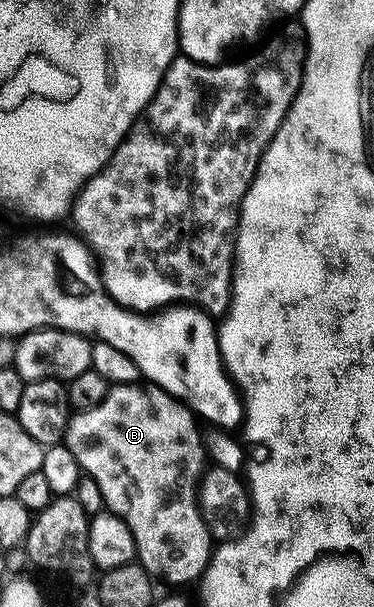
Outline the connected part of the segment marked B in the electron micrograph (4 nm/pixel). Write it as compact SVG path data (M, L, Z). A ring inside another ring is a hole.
M131 384L128 386L111 385L108 396L104 396L104 400L100 404L96 404L96 408L77 411L71 417L66 429L64 444L70 449L72 456L76 456L83 475L93 478L96 480L96 484L100 486L105 509L109 513L120 516L124 520L124 524L128 524L128 528L132 528L132 540L136 544L137 561L155 579L163 578L166 582L190 582L193 578L194 581L201 579L202 571L206 569L210 562L212 553L212 531L207 526L206 519L202 517L202 511L198 508L198 484L208 462L204 434L201 429L198 431L198 425L200 425L200 422L194 411L179 398L173 398L167 390L162 390L153 384Z

